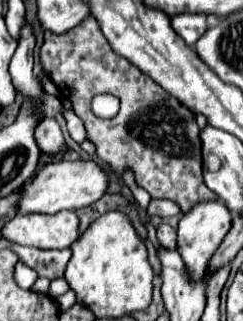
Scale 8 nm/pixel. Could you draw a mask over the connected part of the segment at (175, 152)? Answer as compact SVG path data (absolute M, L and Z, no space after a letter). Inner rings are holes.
M87 17L61 35L47 31L41 47L41 65L47 77L71 101L73 111L87 127L87 137L97 147L97 157L111 167L121 185L123 173L129 169L135 175L135 183L149 191L153 199L175 201L181 213L191 211L201 201L219 199L203 181L199 127L193 113L151 81L151 77L119 57L101 33L95 17ZM97 93L119 97L121 109L113 119L93 115L91 97Z

